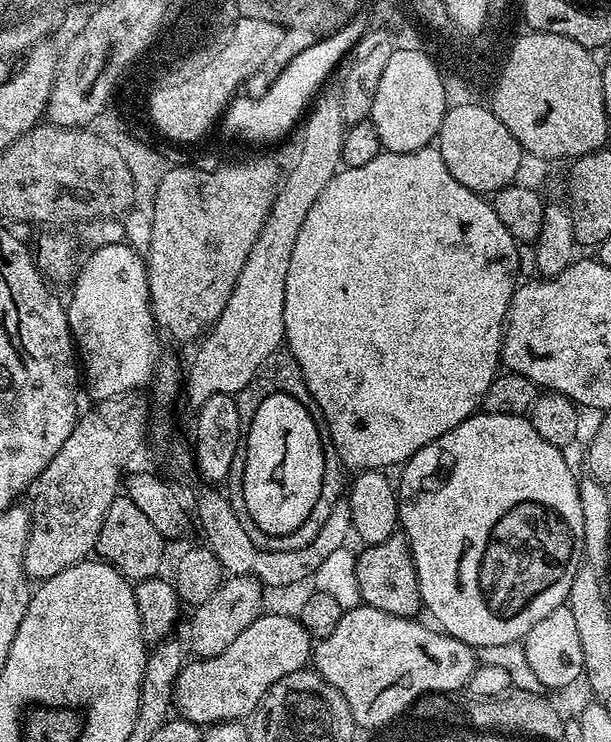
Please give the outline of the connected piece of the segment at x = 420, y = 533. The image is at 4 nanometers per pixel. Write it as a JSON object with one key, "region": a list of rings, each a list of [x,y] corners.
{"region":[[[481,411],[479,414],[467,416],[461,424],[454,426],[454,430],[442,434],[442,438],[422,446],[422,450],[418,450],[409,460],[405,460],[399,469],[399,472],[401,471],[400,484],[398,480],[399,527],[408,540],[414,558],[421,605],[437,620],[435,623],[443,631],[449,636],[466,642],[474,650],[523,641],[528,631],[538,626],[538,622],[542,622],[542,618],[550,615],[555,608],[565,607],[570,594],[570,586],[574,582],[576,573],[582,567],[580,559],[585,559],[586,553],[578,476],[577,473],[572,473],[572,468],[568,465],[568,460],[564,455],[561,449],[546,442],[546,438],[542,438],[542,434],[534,430],[531,419],[524,416],[507,416]]]}

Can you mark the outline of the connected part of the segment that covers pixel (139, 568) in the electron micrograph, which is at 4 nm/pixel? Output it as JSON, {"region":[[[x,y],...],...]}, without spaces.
{"region":[[[118,494],[102,518],[102,530],[98,530],[98,542],[95,555],[108,564],[113,564],[129,582],[145,580],[151,576],[161,575],[160,567],[164,564],[164,544],[166,538],[146,519],[139,506],[126,494]]]}

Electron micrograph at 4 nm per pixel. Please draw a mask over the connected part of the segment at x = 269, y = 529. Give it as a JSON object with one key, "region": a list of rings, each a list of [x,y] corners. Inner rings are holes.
{"region":[[[275,392],[265,398],[262,406],[258,406],[258,410],[254,410],[254,418],[246,429],[246,439],[242,446],[246,450],[244,473],[248,475],[250,512],[253,520],[260,524],[261,529],[268,536],[292,535],[294,530],[298,530],[298,526],[302,526],[302,522],[306,522],[306,518],[310,518],[310,510],[314,510],[314,502],[318,502],[318,494],[324,492],[326,444],[322,439],[322,428],[317,417],[315,415],[312,417],[307,407],[309,408],[309,405],[305,401],[285,392]]]}

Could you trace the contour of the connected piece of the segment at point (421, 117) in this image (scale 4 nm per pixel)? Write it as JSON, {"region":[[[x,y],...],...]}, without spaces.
{"region":[[[397,47],[390,54],[390,62],[386,62],[386,71],[382,73],[382,82],[378,82],[378,94],[374,97],[374,110],[370,117],[372,125],[378,130],[380,147],[385,152],[413,152],[429,147],[439,137],[442,126],[440,108],[444,108],[444,96],[440,96],[440,80],[436,74],[440,68],[432,72],[437,64],[433,57],[419,52],[416,48]]]}

